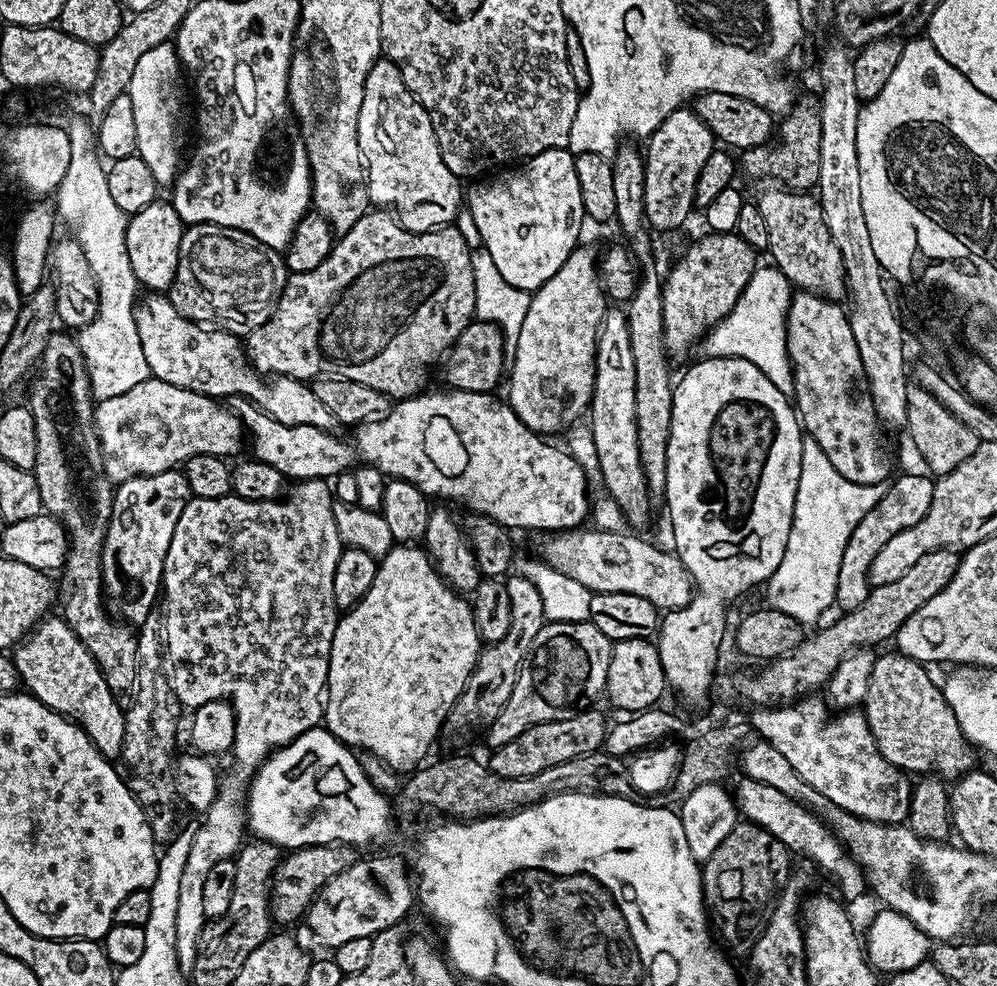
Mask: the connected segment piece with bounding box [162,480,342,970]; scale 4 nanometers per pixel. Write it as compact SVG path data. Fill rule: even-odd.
M301 480L299 482L293 483L291 487L287 489L286 495L279 500L247 500L241 496L235 494L229 494L223 496L222 498L193 498L189 500L186 510L182 510L182 518L178 518L178 526L174 526L174 538L170 538L170 550L166 550L166 558L164 559L164 582L162 585L162 608L164 604L164 612L162 611L162 648L166 653L166 675L168 677L168 685L172 688L172 693L176 696L176 703L183 706L185 709L194 710L198 706L202 706L206 702L214 702L215 700L226 700L229 701L236 715L236 725L234 726L234 742L232 743L232 750L230 753L230 759L236 763L236 776L225 775L220 781L220 789L218 794L214 798L214 802L210 806L210 810L206 810L202 814L202 819L200 825L196 828L196 833L192 836L192 841L186 845L186 866L182 870L182 883L180 889L178 889L178 915L176 923L176 953L178 954L178 962L180 963L181 969L191 970L194 966L194 958L198 954L198 942L200 941L200 935L204 929L204 925L209 923L208 915L206 914L206 909L202 903L202 894L204 893L204 883L206 883L206 877L210 874L210 869L217 862L222 862L223 860L233 859L239 853L242 845L246 840L246 793L248 790L248 785L256 771L269 756L278 748L283 748L284 745L289 744L294 738L298 738L306 730L317 727L324 719L324 701L326 699L326 689L328 687L328 663L330 662L330 646L334 642L334 630L336 629L336 621L338 619L338 609L336 603L334 602L334 566L338 566L338 558L340 557L342 551L342 545L340 542L340 535L338 534L338 522L334 522L334 510L332 509L334 503L334 492L330 487L328 480Z

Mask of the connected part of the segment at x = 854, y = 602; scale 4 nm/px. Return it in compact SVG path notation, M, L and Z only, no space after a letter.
M931 475L900 476L885 487L882 498L878 498L878 506L854 526L854 534L850 534L850 542L842 550L842 566L838 566L838 586L836 587L835 607L841 613L858 610L858 606L867 598L870 591L868 571L870 562L878 555L878 550L894 538L894 534L902 534L902 530L910 530L910 526L918 526L922 518L926 518L926 510L930 510L930 502L934 499L936 480Z

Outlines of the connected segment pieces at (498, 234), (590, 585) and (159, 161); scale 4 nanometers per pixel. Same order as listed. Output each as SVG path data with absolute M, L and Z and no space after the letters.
M568 148L542 150L542 154L531 156L511 170L497 171L473 184L476 185L466 192L466 210L474 218L474 226L478 226L482 247L490 252L506 282L520 291L536 292L547 280L554 278L554 274L558 274L562 262L566 262L581 243L580 227L586 224L586 217L582 190L578 187L576 156Z
M565 530L547 537L544 544L543 563L550 565L556 571L566 574L576 582L582 582L588 591L609 592L610 594L638 594L638 598L646 598L646 602L653 604L658 610L675 610L684 608L692 601L694 585L692 575L676 555L675 551L659 548L648 540L643 540L640 534L633 534L628 530L606 532L603 530Z
M166 41L142 54L127 90L133 103L136 153L160 186L171 185L179 175L182 164L177 126L182 108L179 72L182 72L182 65L177 58L175 45Z

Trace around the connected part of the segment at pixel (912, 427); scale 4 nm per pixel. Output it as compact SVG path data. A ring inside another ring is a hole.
M913 383L906 390L907 432L917 454L929 468L925 469L937 477L945 476L950 470L954 470L954 466L962 466L962 462L966 462L966 458L970 458L970 454L974 454L981 443L978 434L974 434L970 426L958 422L958 418L954 418L954 414L950 414L950 410L946 410L946 406L942 406L942 402L938 402L938 398L930 394L930 390L922 390L918 383Z

